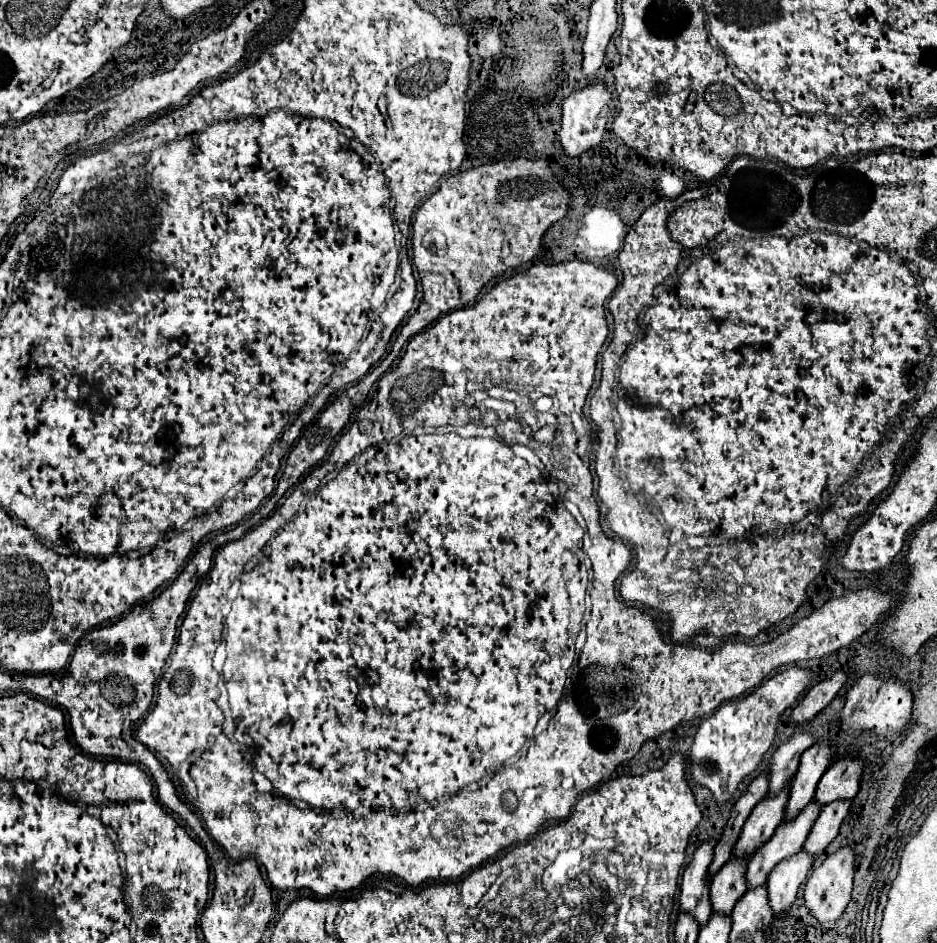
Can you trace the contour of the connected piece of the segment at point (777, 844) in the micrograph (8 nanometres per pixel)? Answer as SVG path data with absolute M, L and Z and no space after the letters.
M810 802L796 816L796 820L792 820L788 824L780 824L776 828L772 840L768 844L764 844L764 848L760 848L760 852L756 852L756 856L752 856L752 860L746 866L746 886L748 888L756 888L756 886L766 884L768 874L772 872L772 868L778 862L800 852L818 812L820 812L820 806Z

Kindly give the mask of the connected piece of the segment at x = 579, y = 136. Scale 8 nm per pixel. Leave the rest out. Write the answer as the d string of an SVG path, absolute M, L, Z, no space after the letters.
M594 82L592 86L586 86L584 90L576 90L574 94L570 94L562 106L562 128L558 132L564 152L574 158L574 156L580 156L582 152L590 150L592 146L600 144L606 124L612 118L612 114L614 114L612 96L610 96L608 88L602 86L602 82Z

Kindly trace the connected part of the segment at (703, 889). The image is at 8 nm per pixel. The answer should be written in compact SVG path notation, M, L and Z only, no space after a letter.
M716 840L706 842L696 850L692 862L684 870L680 896L678 896L680 912L688 912L690 916L694 916L694 920L700 926L704 926L712 916L712 908L708 904L706 872L708 872L708 866L712 862L712 856L714 856L714 844L716 844Z

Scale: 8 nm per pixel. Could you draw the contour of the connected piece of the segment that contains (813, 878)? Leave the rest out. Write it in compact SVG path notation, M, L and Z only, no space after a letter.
M840 848L836 854L828 856L822 864L818 864L808 880L806 880L806 888L804 888L804 900L806 906L810 910L810 914L820 922L836 922L844 908L850 902L850 894L852 894L852 876L854 876L854 852L850 848Z

